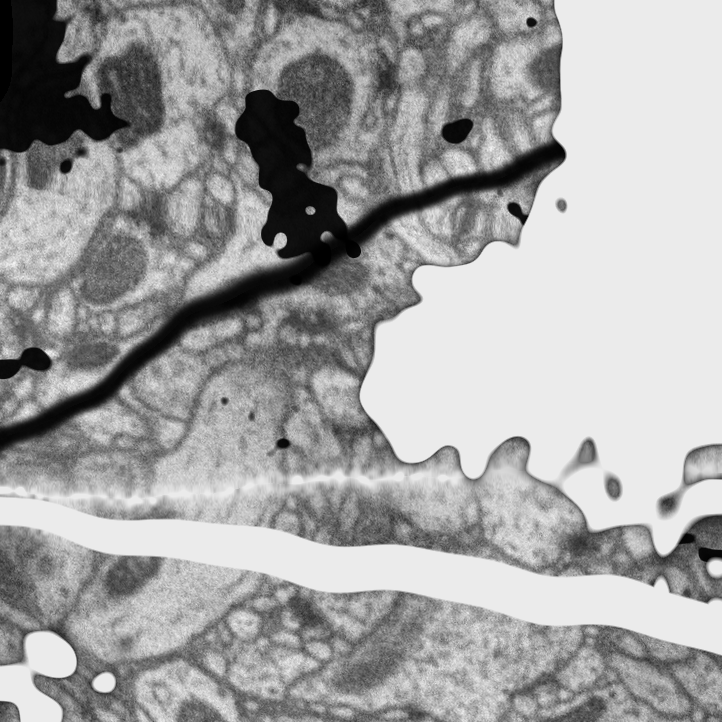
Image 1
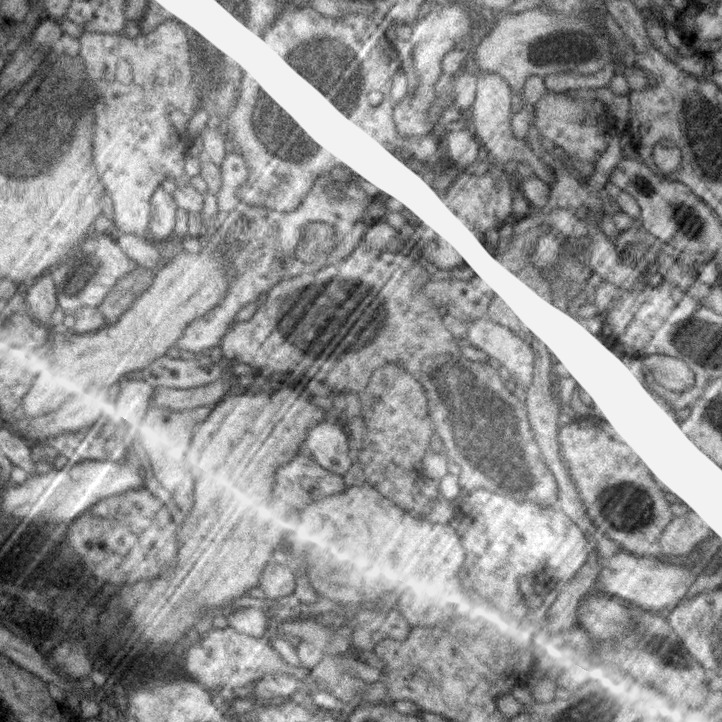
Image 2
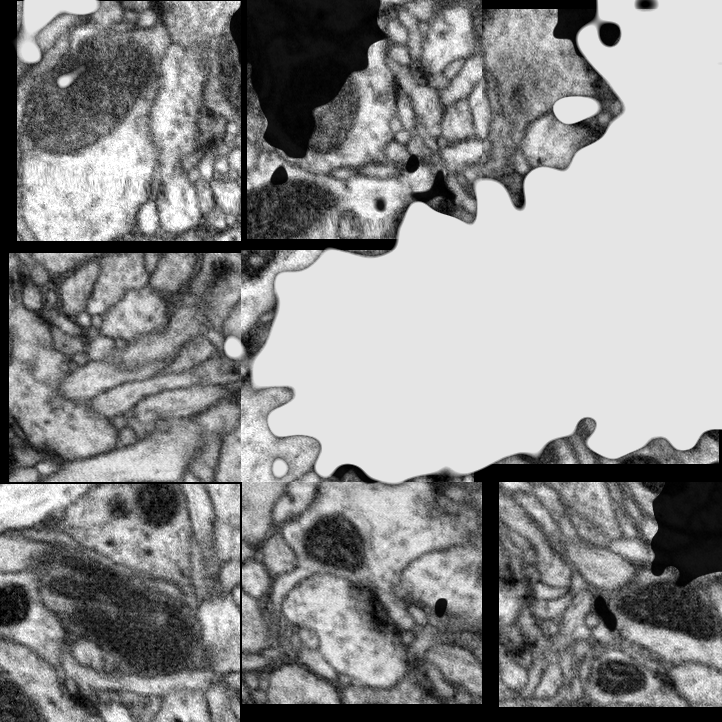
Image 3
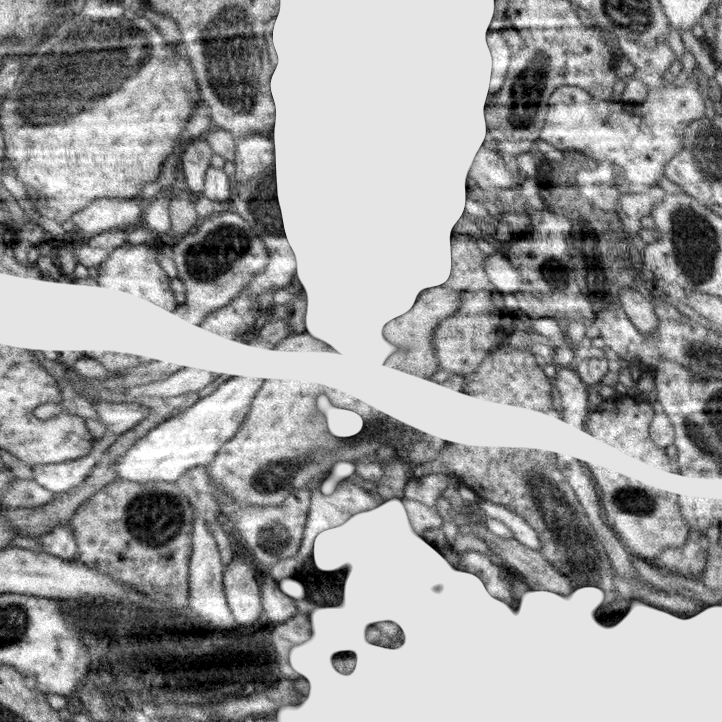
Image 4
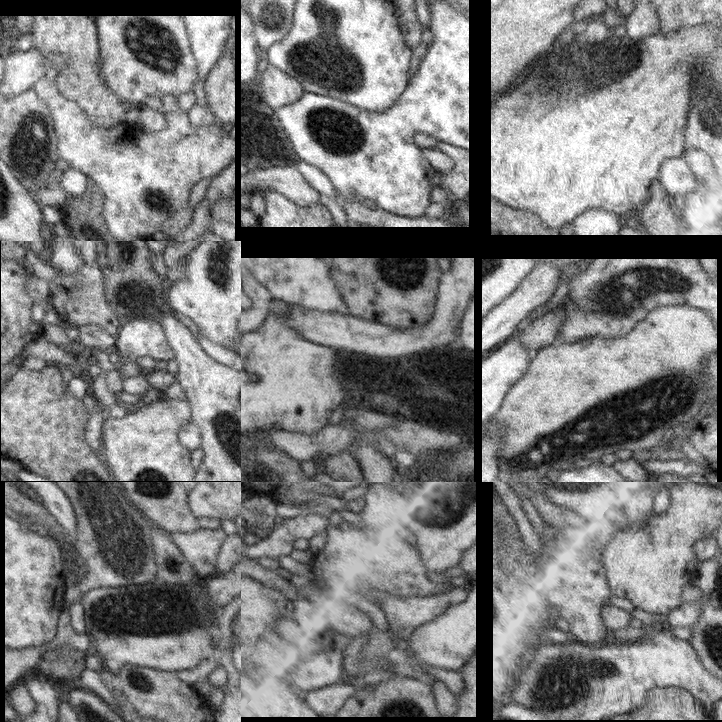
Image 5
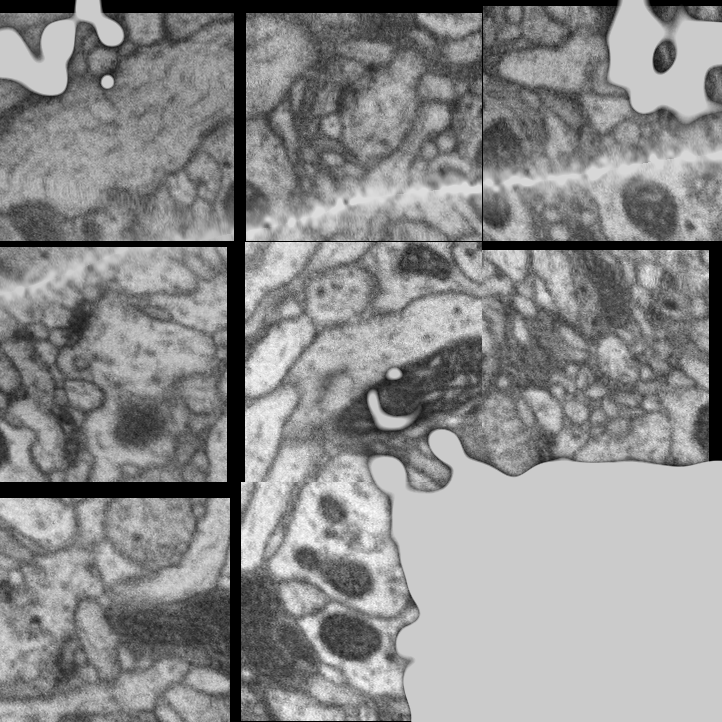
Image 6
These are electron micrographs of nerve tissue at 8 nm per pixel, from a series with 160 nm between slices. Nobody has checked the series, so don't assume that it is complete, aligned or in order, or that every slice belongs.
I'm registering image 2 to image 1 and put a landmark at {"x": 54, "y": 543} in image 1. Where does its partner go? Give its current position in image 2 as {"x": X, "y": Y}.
{"x": 56, "y": 573}

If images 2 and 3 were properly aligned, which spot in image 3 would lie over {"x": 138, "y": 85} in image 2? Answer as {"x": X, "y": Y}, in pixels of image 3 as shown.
{"x": 175, "y": 75}

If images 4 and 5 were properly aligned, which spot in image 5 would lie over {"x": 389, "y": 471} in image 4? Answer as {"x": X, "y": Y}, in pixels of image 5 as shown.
{"x": 637, "y": 459}

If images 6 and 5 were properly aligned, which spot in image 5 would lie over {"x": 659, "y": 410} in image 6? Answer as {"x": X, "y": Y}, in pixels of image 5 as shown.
{"x": 191, "y": 394}

